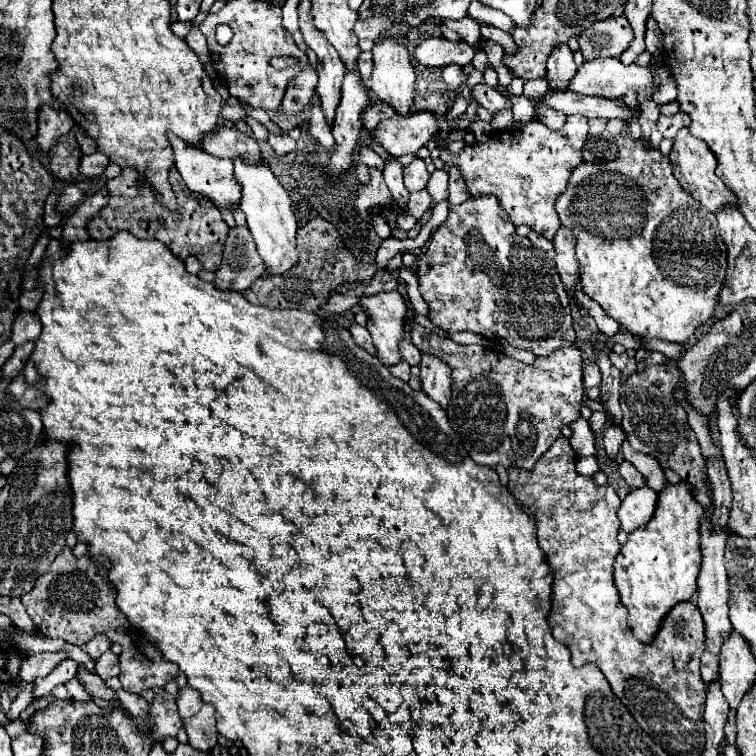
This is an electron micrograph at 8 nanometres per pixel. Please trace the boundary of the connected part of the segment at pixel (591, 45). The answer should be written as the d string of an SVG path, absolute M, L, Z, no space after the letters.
M609 17L591 25L591 29L579 35L579 47L585 61L601 57L621 57L621 53L631 45L633 29L625 17Z

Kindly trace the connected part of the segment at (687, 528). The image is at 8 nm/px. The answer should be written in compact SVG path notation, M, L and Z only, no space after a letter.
M687 483L679 485L667 485L663 493L659 493L657 509L653 519L643 527L629 535L627 543L621 547L619 555L613 563L613 583L619 591L621 603L629 611L629 627L633 635L641 643L651 643L661 627L663 617L681 601L689 601L691 595L697 591L697 575L701 569L701 549L699 549L699 527L701 527L701 515L705 509L693 499L691 487Z

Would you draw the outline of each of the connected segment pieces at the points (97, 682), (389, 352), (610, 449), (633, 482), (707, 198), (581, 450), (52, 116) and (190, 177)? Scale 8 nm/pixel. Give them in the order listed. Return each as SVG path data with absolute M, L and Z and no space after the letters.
M79 667L79 671L77 671L77 679L79 679L79 681L83 681L83 687L85 687L91 695L95 695L95 697L101 697L101 699L109 701L113 707L119 707L117 697L115 697L115 691L113 691L113 689L109 689L109 687L105 685L105 681L103 681L103 679L99 679L97 675L91 675L91 673L89 673L89 671L85 671L83 667Z
M381 291L375 295L365 295L359 305L367 313L367 331L371 333L377 357L385 367L393 367L401 361L397 345L403 339L403 319L407 313L407 303L397 291Z
M615 425L609 427L609 429L605 431L605 435L603 435L603 443L605 443L605 453L607 453L609 459L615 459L615 457L619 455L623 437L625 437L623 429L619 429L619 427L615 427Z
M623 461L623 463L619 465L619 473L621 473L621 477L623 477L631 487L643 487L643 485L645 485L641 473L639 473L629 461Z
M681 129L675 137L675 145L671 149L671 165L673 165L673 173L677 175L677 181L683 185L683 189L695 199L699 201L703 207L707 207L711 213L719 213L725 207L737 207L737 197L731 193L731 189L725 187L725 183L715 175L715 167L717 167L717 159L715 153L709 151L709 147L699 141L697 137L693 137L689 133L689 129Z
M577 419L571 427L569 443L577 455L595 455L595 435L589 429L589 421Z
M43 107L39 111L39 133L37 133L37 149L43 155L49 155L53 145L61 135L67 135L75 123L69 113L57 113L53 107Z
M173 133L169 137L169 141L171 141L173 153L175 153L175 167L181 173L185 185L193 193L199 193L199 195L211 199L215 203L215 207L235 211L239 207L239 201L241 201L241 185L237 183L237 179L233 175L233 161L219 161L217 157L211 157L203 149L195 149L195 147L185 145Z

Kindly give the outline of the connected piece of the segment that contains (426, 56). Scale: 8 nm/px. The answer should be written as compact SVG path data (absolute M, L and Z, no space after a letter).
M441 37L423 39L415 51L413 61L423 67L447 67L451 63L467 65L475 55L475 49L465 41L447 41Z

